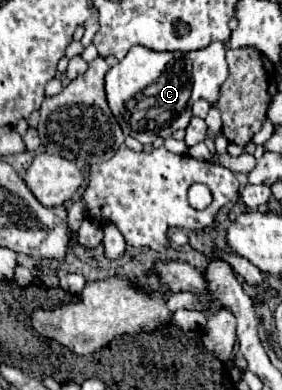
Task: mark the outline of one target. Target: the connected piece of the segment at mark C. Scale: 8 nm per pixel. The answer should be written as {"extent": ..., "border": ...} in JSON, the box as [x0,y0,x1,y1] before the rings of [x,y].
{"extent":[104,42,228,146],"border":[[[214,42],[194,52],[154,52],[142,46],[130,48],[126,58],[110,68],[104,78],[106,100],[122,132],[150,146],[156,136],[168,138],[172,132],[186,128],[192,118],[192,104],[198,98],[212,104],[228,78],[226,42]]]}

